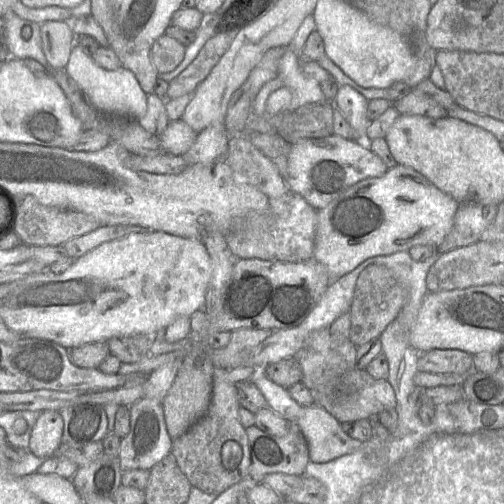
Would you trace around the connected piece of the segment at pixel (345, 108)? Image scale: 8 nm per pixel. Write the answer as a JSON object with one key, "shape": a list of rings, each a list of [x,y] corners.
{"shape":[[[341,85],[334,104],[353,128],[357,140],[367,141],[367,129],[371,120],[367,115],[369,100],[349,85]]]}

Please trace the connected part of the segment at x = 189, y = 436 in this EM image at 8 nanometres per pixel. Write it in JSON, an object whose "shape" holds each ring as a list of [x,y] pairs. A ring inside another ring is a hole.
{"shape":[[[215,368],[211,401],[206,414],[186,433],[173,440],[171,453],[192,486],[219,495],[249,476],[249,439],[239,418],[237,386],[230,382],[227,369]]]}

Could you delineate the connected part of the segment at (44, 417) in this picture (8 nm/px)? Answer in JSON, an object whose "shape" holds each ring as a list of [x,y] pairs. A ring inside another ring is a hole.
{"shape":[[[42,411],[32,428],[28,451],[43,460],[53,457],[61,445],[63,427],[59,411]]]}

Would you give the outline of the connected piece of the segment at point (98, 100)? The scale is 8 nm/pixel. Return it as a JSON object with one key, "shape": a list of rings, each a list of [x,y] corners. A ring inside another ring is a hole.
{"shape":[[[77,44],[72,47],[65,70],[77,83],[88,102],[98,111],[133,118],[140,118],[146,113],[148,94],[141,88],[131,70],[123,66],[115,70],[105,69],[96,64],[91,54]]]}

